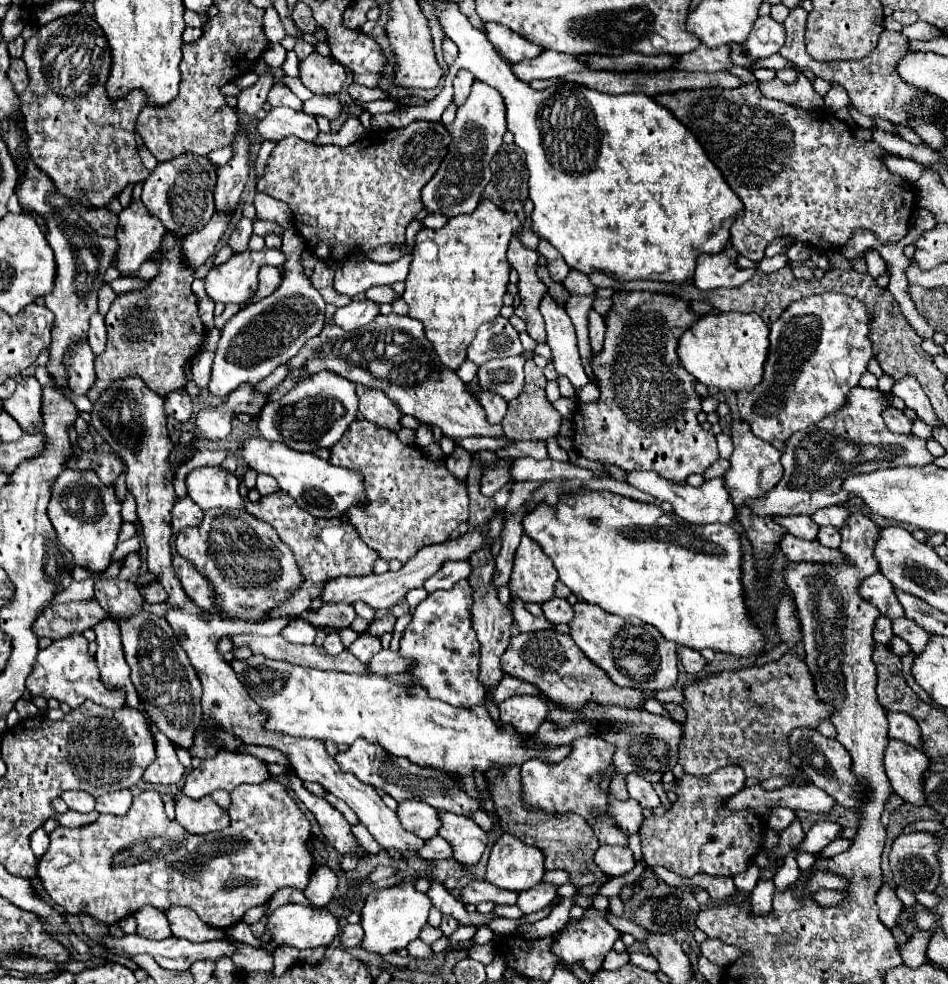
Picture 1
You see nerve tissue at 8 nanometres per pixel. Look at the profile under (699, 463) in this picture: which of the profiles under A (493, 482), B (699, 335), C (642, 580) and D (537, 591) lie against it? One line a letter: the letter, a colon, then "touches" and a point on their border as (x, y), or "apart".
A: apart
B: touches (677, 352)
C: apart
D: apart

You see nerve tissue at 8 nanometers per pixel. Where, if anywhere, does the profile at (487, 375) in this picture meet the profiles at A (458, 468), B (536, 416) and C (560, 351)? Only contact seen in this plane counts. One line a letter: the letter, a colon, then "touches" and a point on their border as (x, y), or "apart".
A: apart
B: touches (523, 382)
C: apart

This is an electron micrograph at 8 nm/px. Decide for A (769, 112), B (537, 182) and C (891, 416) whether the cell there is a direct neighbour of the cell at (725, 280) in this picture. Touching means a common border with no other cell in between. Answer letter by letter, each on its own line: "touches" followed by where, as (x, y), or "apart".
A: touches (733, 248)
B: touches (706, 253)
C: apart

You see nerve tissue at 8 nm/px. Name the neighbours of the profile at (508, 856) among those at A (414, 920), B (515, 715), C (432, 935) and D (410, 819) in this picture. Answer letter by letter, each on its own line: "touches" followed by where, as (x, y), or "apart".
A: apart
B: apart
C: apart
D: apart

